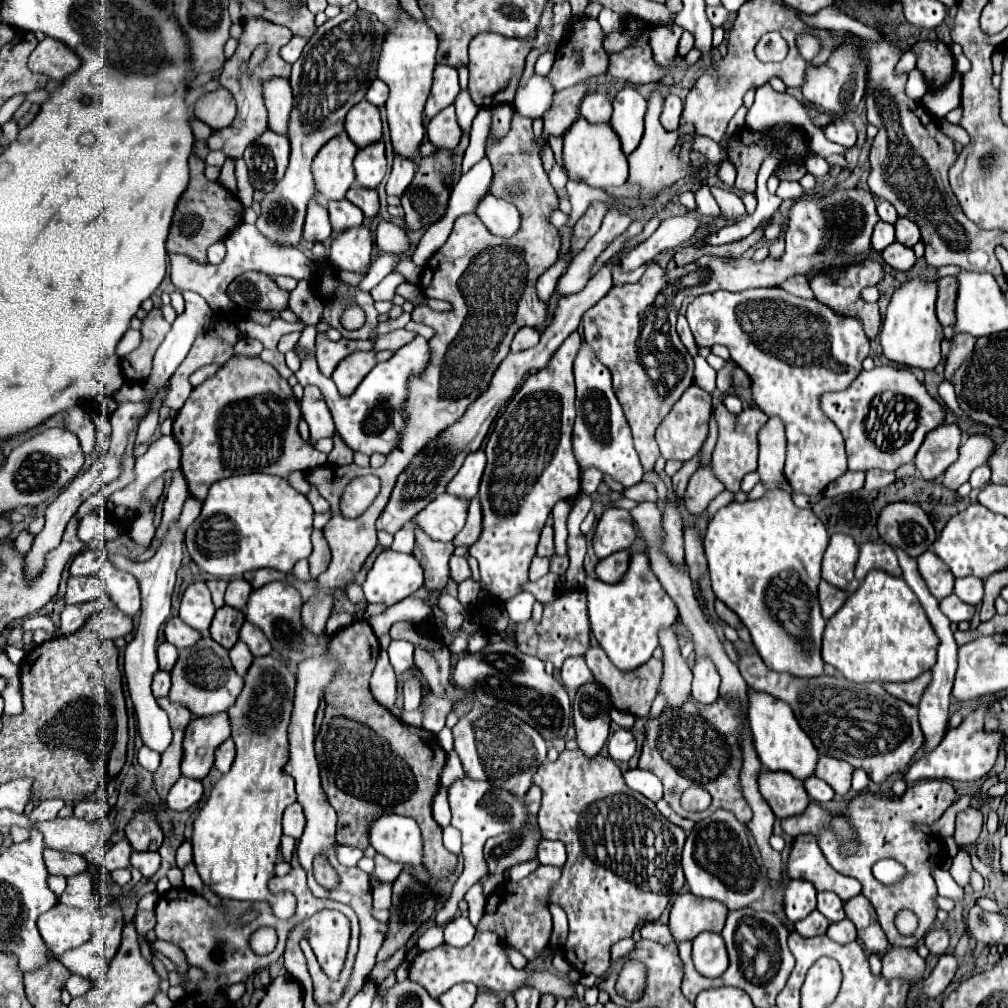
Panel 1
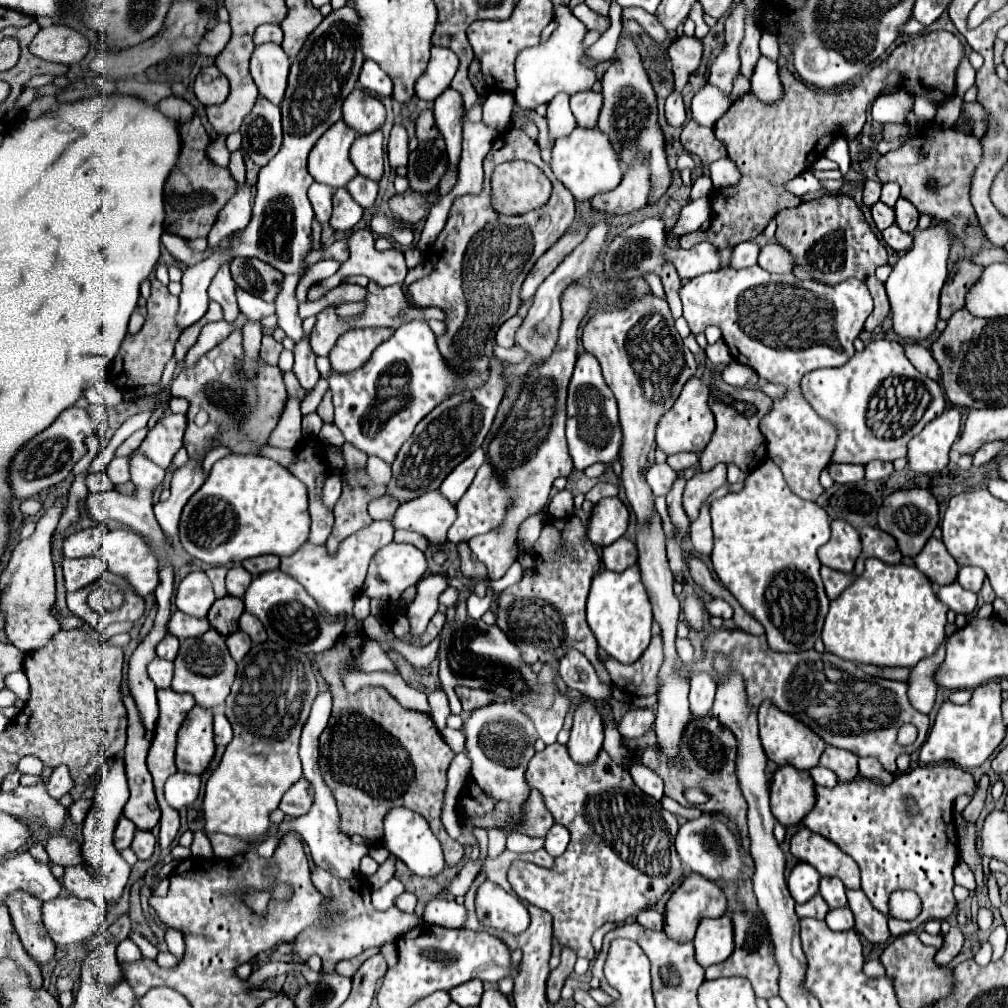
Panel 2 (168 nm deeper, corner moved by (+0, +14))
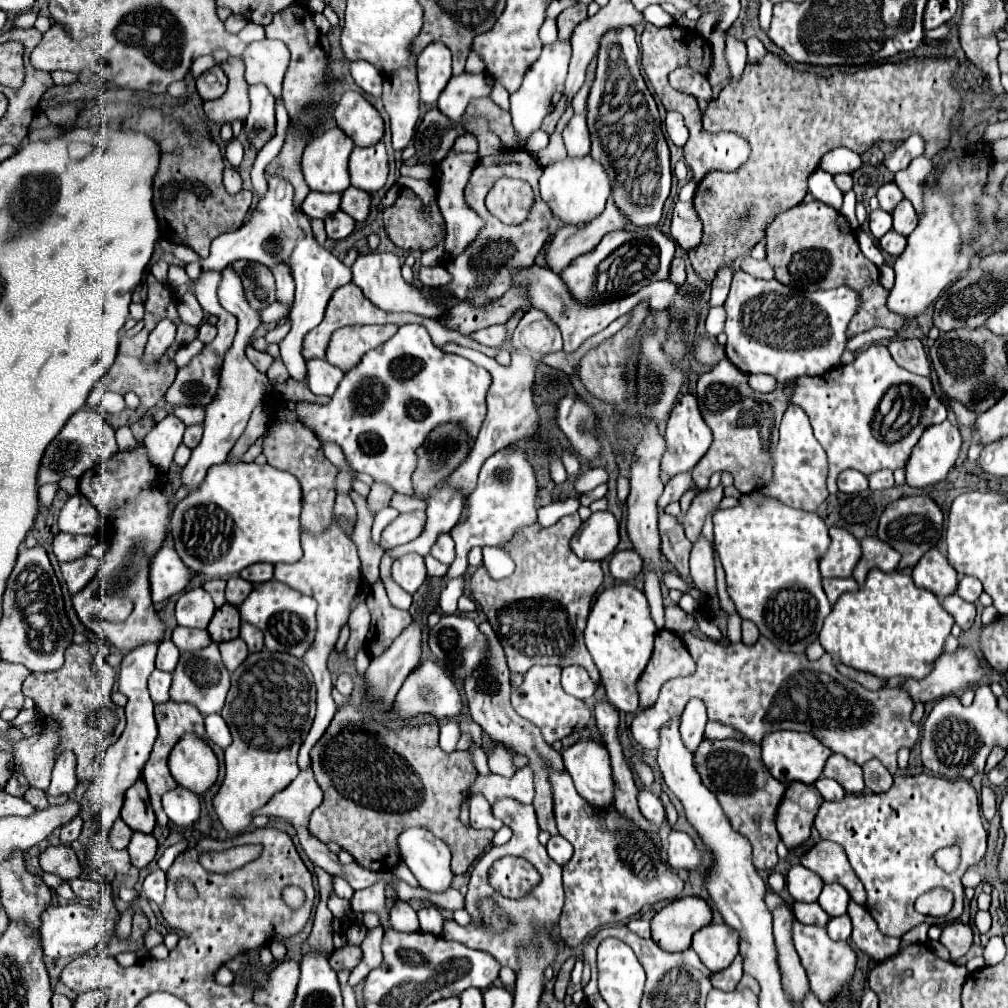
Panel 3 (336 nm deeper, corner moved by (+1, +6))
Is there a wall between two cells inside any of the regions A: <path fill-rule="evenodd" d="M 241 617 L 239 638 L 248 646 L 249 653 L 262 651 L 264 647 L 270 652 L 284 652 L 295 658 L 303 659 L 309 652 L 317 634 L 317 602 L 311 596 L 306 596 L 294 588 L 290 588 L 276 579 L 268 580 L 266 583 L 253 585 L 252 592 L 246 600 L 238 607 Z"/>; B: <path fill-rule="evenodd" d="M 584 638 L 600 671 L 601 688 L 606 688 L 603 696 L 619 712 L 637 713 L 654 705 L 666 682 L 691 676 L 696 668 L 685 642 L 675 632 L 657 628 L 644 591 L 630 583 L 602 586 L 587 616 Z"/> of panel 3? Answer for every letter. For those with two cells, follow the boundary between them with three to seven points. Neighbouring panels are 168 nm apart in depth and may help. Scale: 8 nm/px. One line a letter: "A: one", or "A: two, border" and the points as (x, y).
A: two, border (242, 622), (248, 621), (261, 631), (265, 646)
B: two, border (659, 629), (654, 636), (652, 651), (647, 664), (635, 683), (639, 708)

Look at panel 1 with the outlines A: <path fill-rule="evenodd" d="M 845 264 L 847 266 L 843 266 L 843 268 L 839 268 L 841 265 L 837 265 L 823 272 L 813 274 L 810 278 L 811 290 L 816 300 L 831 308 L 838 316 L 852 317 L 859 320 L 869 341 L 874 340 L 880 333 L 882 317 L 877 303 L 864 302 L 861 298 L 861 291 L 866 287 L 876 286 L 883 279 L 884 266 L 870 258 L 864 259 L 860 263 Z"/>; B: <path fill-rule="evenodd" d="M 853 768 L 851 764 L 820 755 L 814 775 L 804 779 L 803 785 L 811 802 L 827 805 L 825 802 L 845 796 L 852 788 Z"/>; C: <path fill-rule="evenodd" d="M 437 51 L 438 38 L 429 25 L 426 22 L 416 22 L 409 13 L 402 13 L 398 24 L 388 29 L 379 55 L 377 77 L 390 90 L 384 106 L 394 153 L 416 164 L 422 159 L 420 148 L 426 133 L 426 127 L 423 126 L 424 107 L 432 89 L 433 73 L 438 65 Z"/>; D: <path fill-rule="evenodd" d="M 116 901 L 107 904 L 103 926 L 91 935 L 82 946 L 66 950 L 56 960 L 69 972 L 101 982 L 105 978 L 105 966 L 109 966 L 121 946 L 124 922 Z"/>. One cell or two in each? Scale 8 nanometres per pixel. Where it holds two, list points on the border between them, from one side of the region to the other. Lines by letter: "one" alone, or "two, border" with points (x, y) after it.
A: one
B: two, border (814, 775), (822, 779), (837, 797)
C: one
D: one

